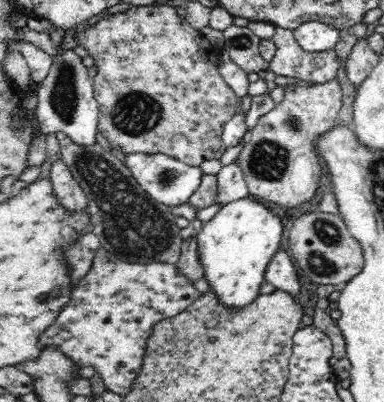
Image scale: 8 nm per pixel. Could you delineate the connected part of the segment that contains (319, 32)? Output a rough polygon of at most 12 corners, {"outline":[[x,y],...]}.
{"outline":[[303,22],[293,31],[308,52],[336,48],[340,32],[322,22]]}

